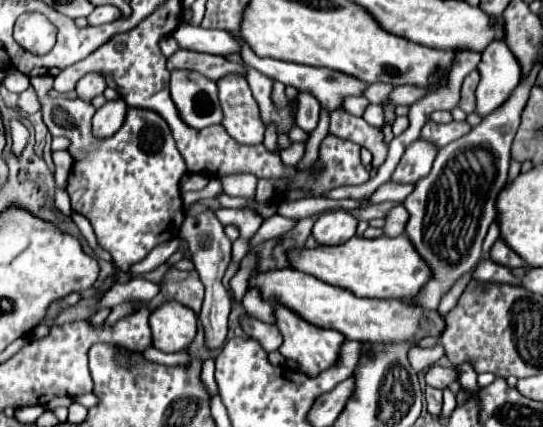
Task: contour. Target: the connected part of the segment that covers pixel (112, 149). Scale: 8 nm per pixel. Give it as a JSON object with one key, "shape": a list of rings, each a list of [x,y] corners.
{"shape":[[[48,75],[30,79],[48,131],[54,137],[64,135],[72,141],[68,151],[74,159],[74,167],[66,189],[72,209],[88,217],[98,243],[110,251],[114,265],[126,273],[162,239],[174,237],[182,227],[184,213],[178,183],[186,173],[186,163],[176,149],[168,123],[156,111],[130,107],[120,131],[106,141],[96,141],[90,135],[90,121],[96,109],[82,99],[50,97],[52,83],[54,77]]]}

